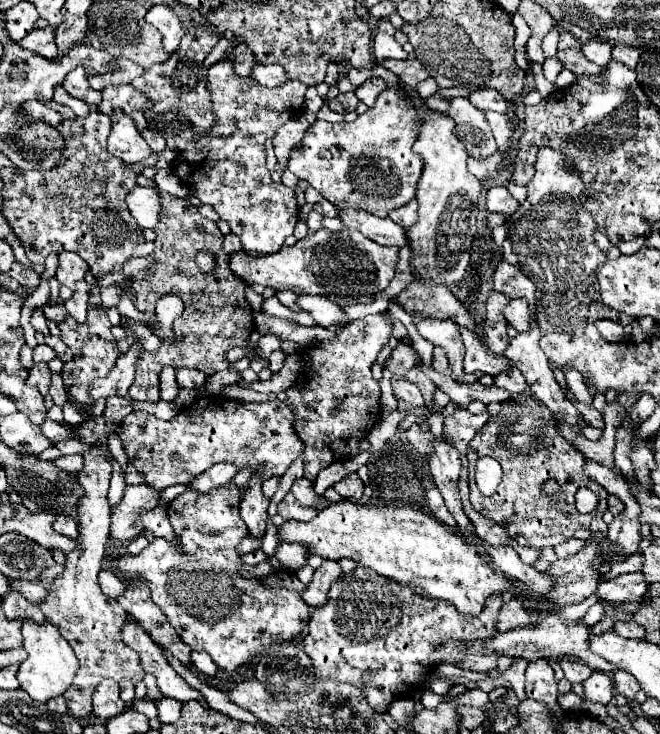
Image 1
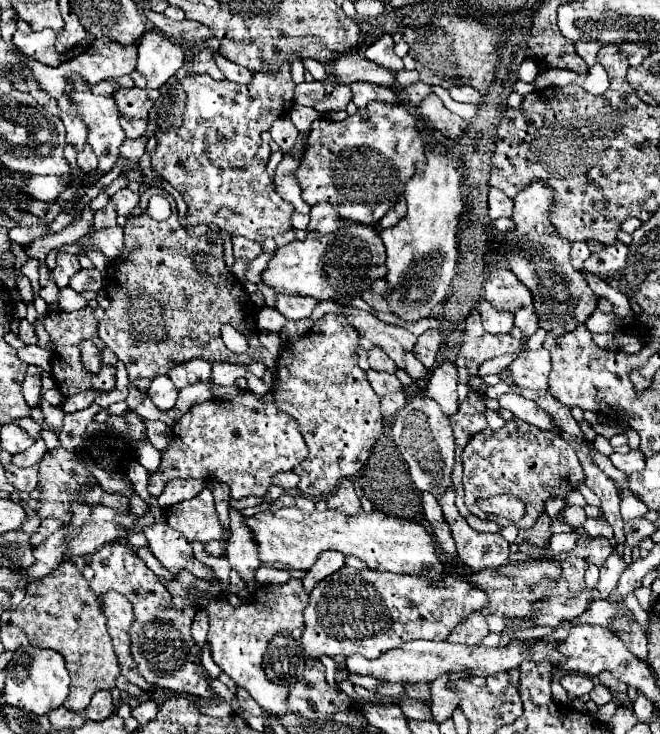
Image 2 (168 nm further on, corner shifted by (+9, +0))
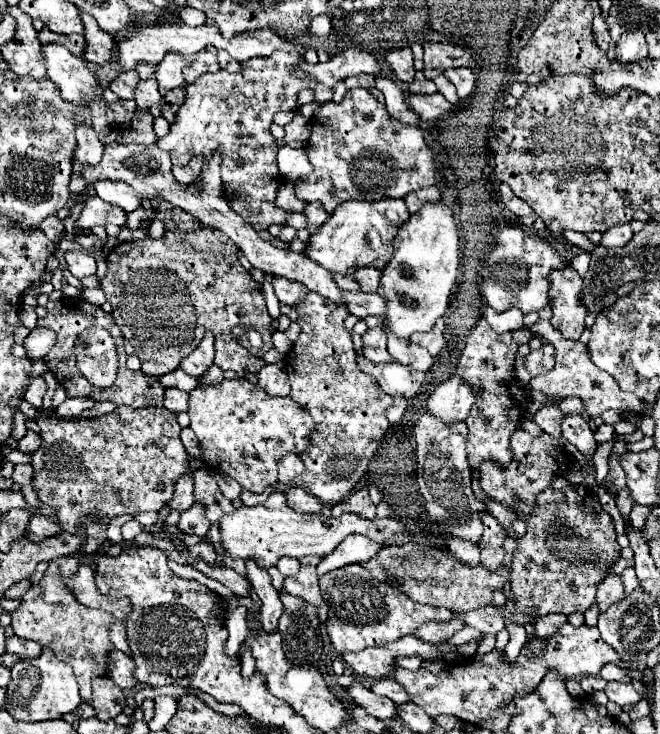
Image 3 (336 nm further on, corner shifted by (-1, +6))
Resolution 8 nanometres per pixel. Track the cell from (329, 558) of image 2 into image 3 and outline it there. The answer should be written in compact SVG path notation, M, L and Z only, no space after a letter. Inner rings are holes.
M362 535L346 537L330 555L326 555L320 561L320 565L316 567L316 571L318 571L318 575L324 575L328 571L334 571L334 569L344 567L344 565L350 565L350 563L368 561L380 547L384 547L384 545L374 543L374 541L368 541Z

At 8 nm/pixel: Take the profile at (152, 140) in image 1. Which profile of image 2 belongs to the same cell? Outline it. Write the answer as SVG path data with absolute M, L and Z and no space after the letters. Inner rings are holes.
M120 115L120 125L128 139L138 139L138 137L146 135L146 121L128 121Z

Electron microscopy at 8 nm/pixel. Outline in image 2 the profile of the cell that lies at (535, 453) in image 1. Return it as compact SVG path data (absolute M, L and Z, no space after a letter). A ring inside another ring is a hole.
M520 419L508 421L506 427L502 429L486 429L474 435L466 445L466 449L462 451L462 465L464 465L462 481L464 481L468 511L482 519L496 521L500 527L506 525L516 525L518 529L532 527L538 515L544 511L546 499L550 497L564 499L584 481L584 469L576 457L576 451L560 435L554 435L554 431L538 431L538 427L530 423L522 423ZM502 493L520 497L524 501L526 515L518 523L484 513L476 505L480 499L488 499Z

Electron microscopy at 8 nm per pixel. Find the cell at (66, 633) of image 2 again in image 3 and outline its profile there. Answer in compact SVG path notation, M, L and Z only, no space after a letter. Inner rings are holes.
M60 557L48 563L48 569L44 571L42 581L32 585L32 589L28 589L26 595L22 597L20 607L12 611L12 627L14 627L14 635L38 641L42 647L52 649L60 659L68 661L74 667L74 673L80 685L80 697L86 703L90 703L92 681L96 677L106 675L114 645L108 637L112 615L106 611L98 611L82 605L62 581L64 577L72 577L82 563L84 561L80 557Z

